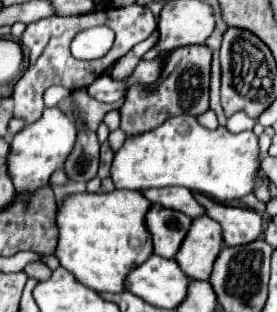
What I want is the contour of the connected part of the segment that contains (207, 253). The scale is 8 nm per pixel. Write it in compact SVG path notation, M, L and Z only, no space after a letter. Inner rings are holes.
M201 215L193 219L175 255L175 261L189 279L209 279L213 263L221 249L221 227L217 227L217 223L213 223L213 219L209 219L207 215Z

